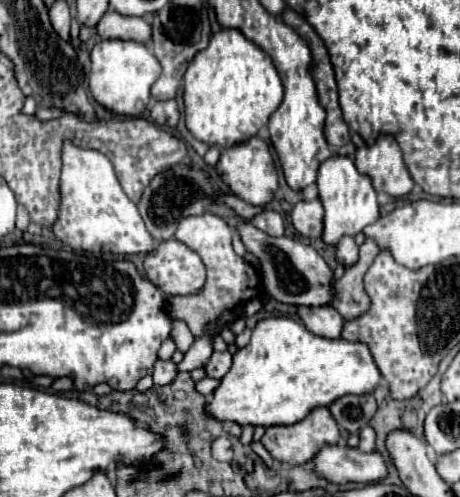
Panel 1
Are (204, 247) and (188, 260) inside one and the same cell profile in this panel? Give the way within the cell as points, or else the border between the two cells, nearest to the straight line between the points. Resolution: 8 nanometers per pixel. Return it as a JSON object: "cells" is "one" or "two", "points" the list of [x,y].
{"cells":"two","points":[[166,298],[177,295],[199,294],[206,283],[206,267],[203,260],[195,251],[174,238]]}

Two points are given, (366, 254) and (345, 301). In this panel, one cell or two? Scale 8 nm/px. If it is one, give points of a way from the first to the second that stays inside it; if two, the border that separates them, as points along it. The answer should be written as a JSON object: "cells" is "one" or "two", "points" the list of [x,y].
{"cells":"one","points":[[350,277]]}

